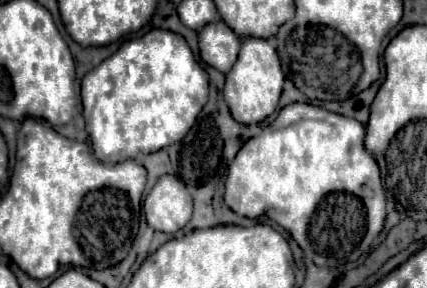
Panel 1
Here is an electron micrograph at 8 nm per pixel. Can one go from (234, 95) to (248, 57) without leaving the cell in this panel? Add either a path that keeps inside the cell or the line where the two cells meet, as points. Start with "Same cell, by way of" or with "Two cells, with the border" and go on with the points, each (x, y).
Same cell, by way of (229, 80), (247, 69), (254, 61)

